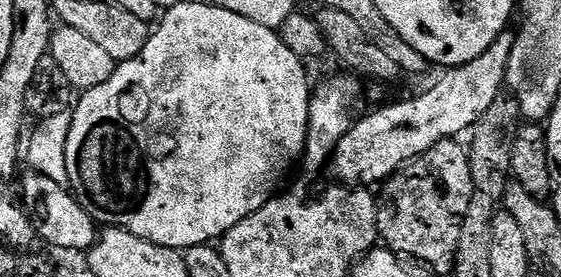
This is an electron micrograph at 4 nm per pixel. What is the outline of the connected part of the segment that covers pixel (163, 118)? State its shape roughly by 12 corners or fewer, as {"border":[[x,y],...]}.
{"border":[[162,26],[73,107],[68,189],[186,251],[275,197],[312,85]]}

